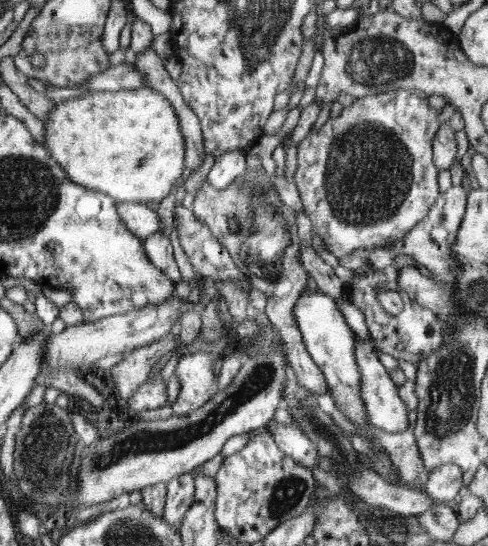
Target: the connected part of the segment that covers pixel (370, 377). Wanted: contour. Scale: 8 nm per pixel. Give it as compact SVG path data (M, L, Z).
M357 339L356 361L362 372L362 393L365 401L365 408L368 409L369 423L389 433L397 433L406 430L409 425L408 409L401 397L398 388L391 380L386 367L379 361L375 353L374 342Z

